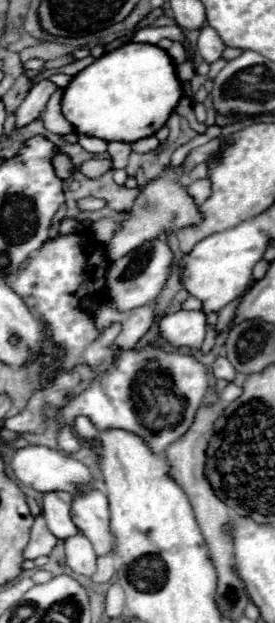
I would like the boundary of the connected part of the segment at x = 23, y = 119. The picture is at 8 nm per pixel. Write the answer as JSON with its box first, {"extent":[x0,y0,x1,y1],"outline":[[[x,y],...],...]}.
{"extent":[16,78,56,126],"outline":[[[48,78],[36,82],[30,94],[24,98],[24,102],[16,110],[16,126],[26,126],[32,120],[36,120],[46,108],[46,102],[54,90],[56,90],[56,84]]]}

